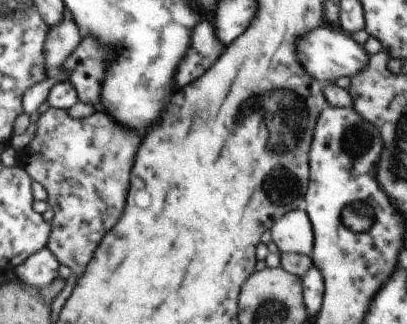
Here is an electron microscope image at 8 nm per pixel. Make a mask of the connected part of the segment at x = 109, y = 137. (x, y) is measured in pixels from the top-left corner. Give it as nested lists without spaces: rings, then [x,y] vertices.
[[[49,107],[36,125],[34,137],[20,153],[21,166],[32,180],[43,185],[47,191],[46,202],[54,212],[46,247],[60,264],[71,268],[79,278],[103,234],[111,230],[123,214],[129,192],[129,172],[141,136],[100,111],[76,119],[66,110]]]

